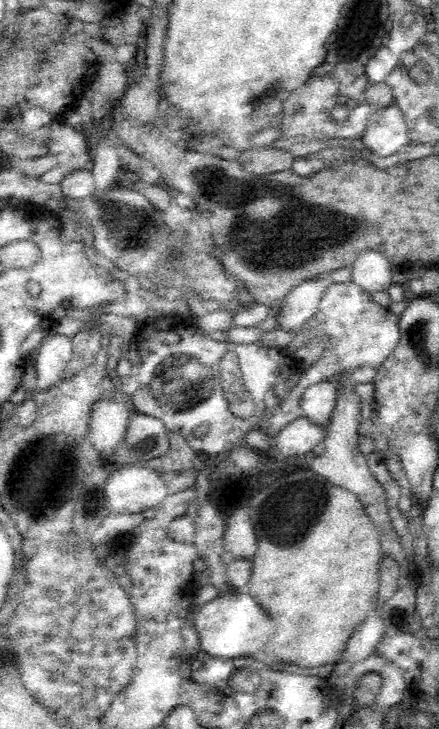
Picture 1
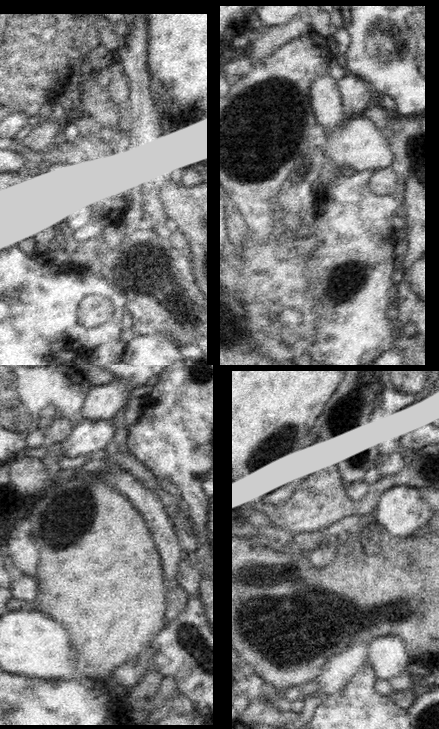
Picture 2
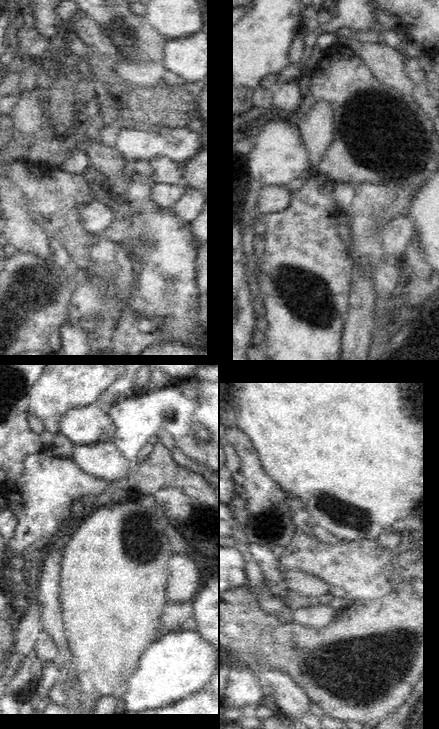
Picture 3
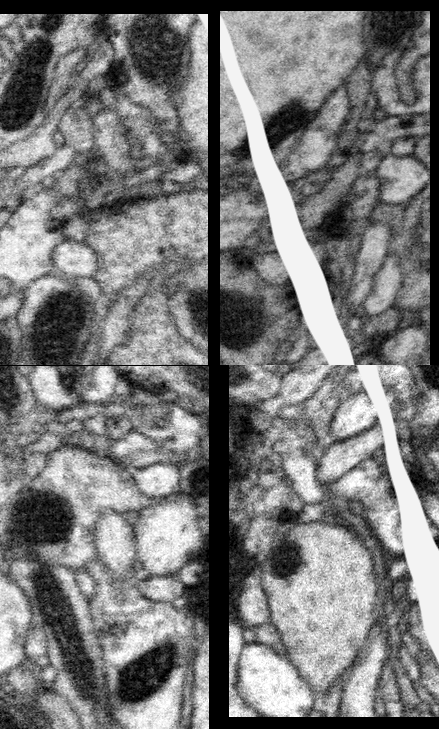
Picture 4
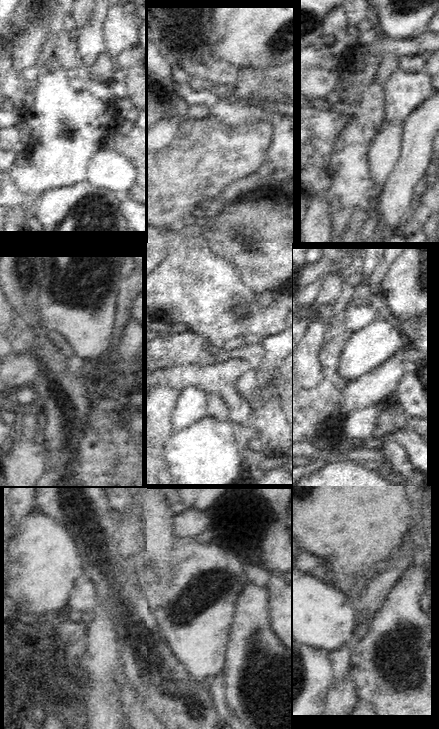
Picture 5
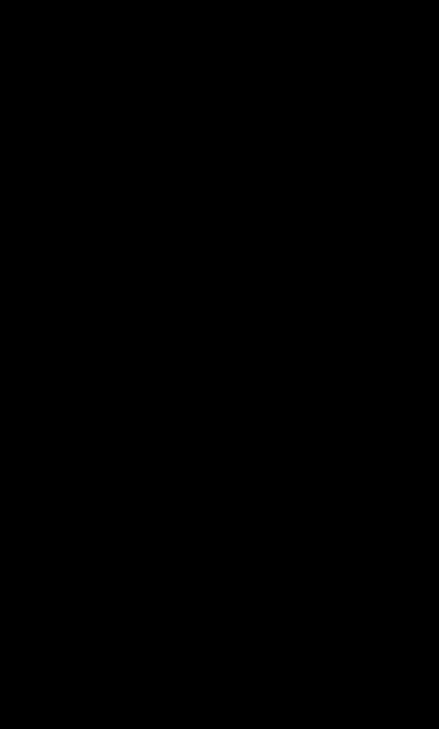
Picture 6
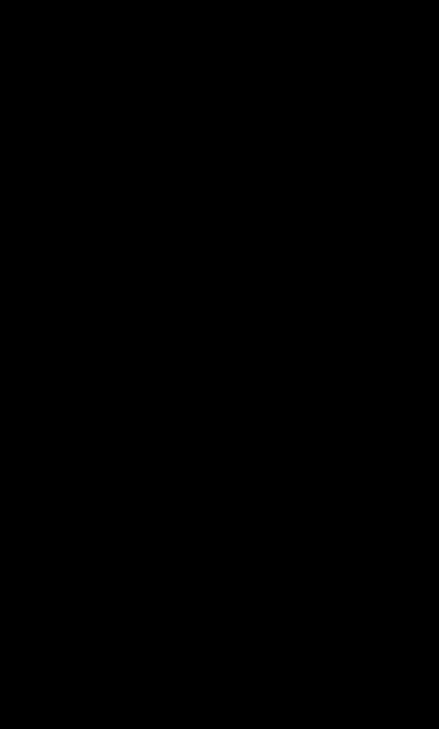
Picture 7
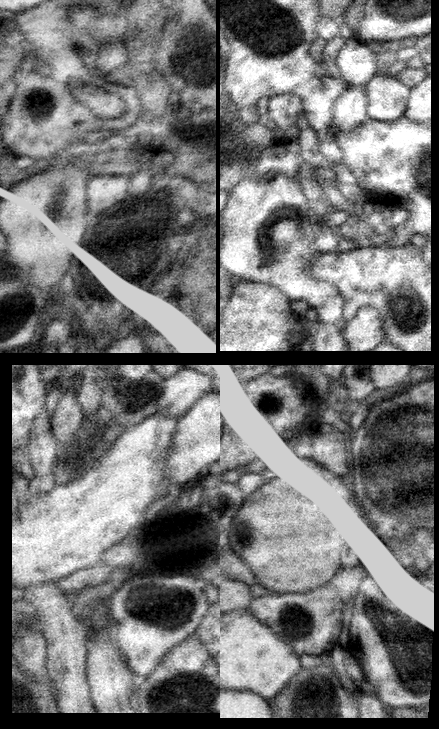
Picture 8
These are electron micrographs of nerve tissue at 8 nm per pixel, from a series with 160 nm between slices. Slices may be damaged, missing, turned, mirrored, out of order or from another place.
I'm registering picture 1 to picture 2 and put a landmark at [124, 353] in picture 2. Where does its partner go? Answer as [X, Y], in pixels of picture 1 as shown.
[131, 328]

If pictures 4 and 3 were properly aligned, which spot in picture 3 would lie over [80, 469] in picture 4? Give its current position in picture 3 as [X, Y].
[338, 80]

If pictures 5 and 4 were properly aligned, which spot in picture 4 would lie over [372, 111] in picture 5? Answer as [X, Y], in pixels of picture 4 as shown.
[368, 190]

